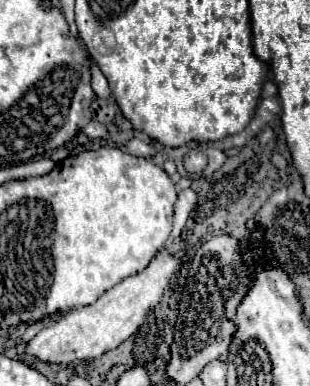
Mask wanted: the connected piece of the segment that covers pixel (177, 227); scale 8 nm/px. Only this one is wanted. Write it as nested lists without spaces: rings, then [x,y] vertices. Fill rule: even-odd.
[[[184,189],[184,191],[178,195],[176,209],[174,209],[174,229],[172,229],[170,239],[178,237],[178,235],[180,235],[180,231],[184,229],[186,219],[188,219],[190,211],[192,211],[192,209],[194,209],[194,205],[196,205],[196,197],[198,197],[198,195],[196,195],[192,189]]]

